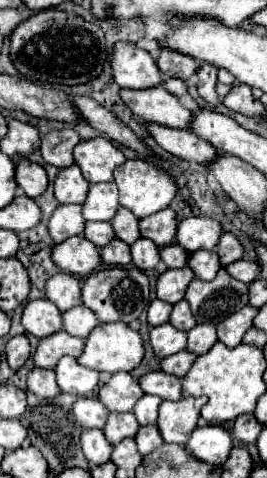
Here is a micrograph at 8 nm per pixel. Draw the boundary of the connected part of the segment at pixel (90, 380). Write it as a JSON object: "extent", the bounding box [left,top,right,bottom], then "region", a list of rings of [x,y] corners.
{"extent":[56,355,98,395],"region":[[[66,355],[56,365],[56,381],[62,393],[86,395],[98,385],[98,371],[82,367],[74,357]]]}

